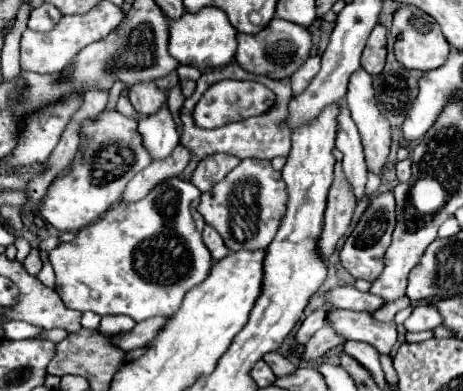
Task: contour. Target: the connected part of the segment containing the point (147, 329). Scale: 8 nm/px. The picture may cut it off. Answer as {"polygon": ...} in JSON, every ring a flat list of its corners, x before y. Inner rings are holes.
{"polygon":[[150,318,150,320,138,322,130,332,114,336,114,344,118,348,122,348,124,352,142,348,142,346,150,344,150,340,154,340,154,336,158,336,158,332,166,326,166,322,168,322,166,318]]}

